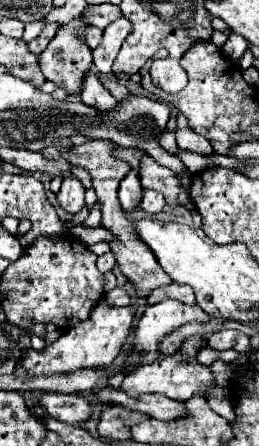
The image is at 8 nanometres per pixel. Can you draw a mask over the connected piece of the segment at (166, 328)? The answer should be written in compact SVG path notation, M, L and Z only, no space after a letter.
M166 299L166 301L158 303L158 305L148 305L146 311L144 311L144 315L140 317L140 321L136 325L132 349L130 349L128 357L126 357L126 363L124 363L122 373L132 373L140 365L146 365L146 363L154 363L154 361L164 359L164 355L160 353L160 343L164 341L166 335L170 335L176 327L180 327L184 323L192 323L192 321L204 323L206 319L208 319L208 315L198 305L196 307L190 307L190 305L184 305L180 301L174 301L174 299Z

